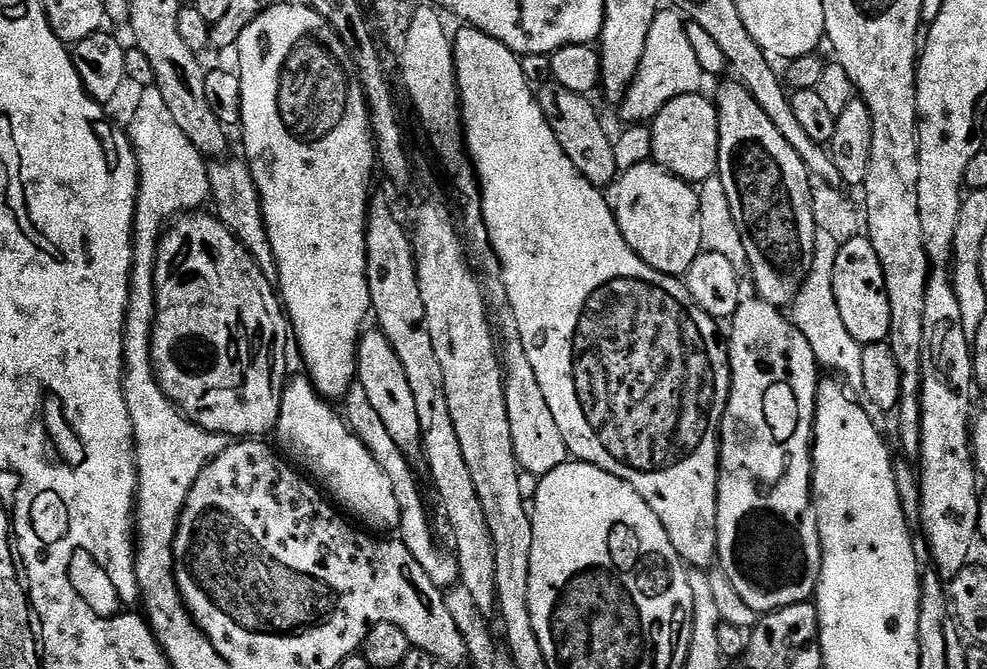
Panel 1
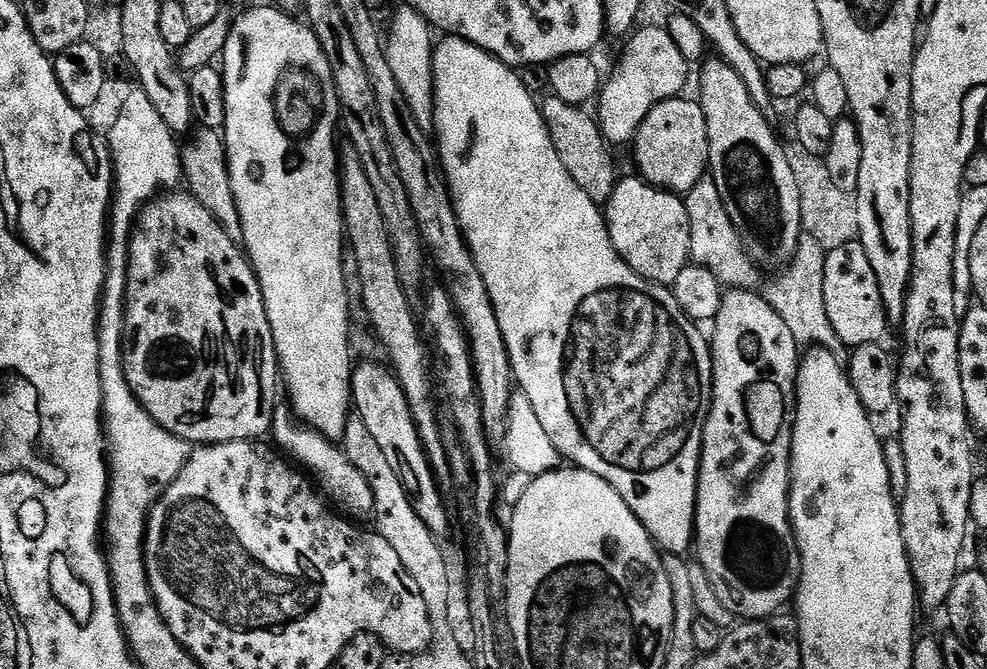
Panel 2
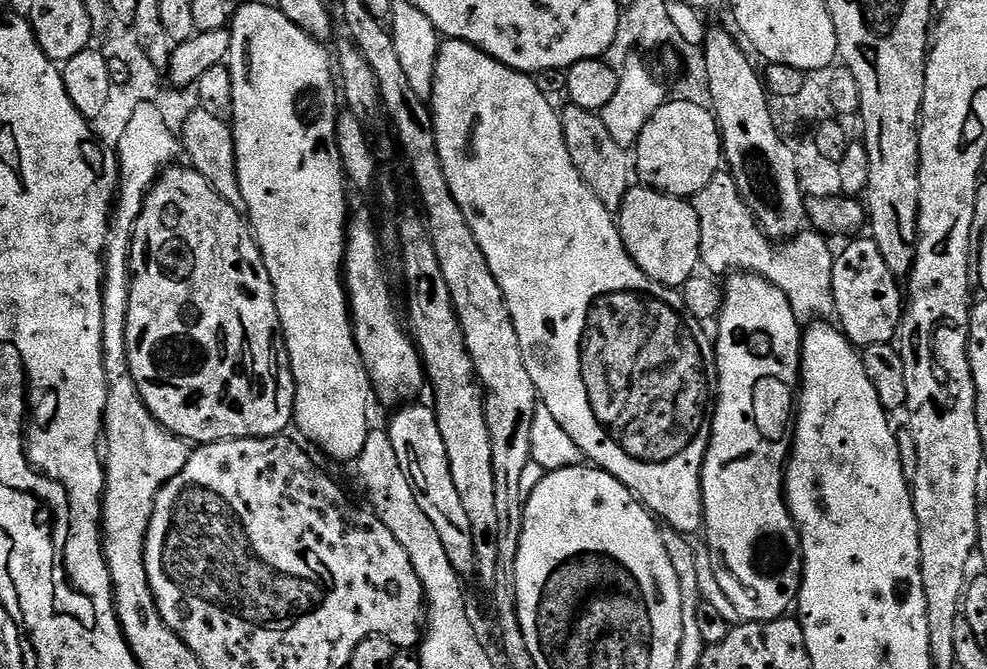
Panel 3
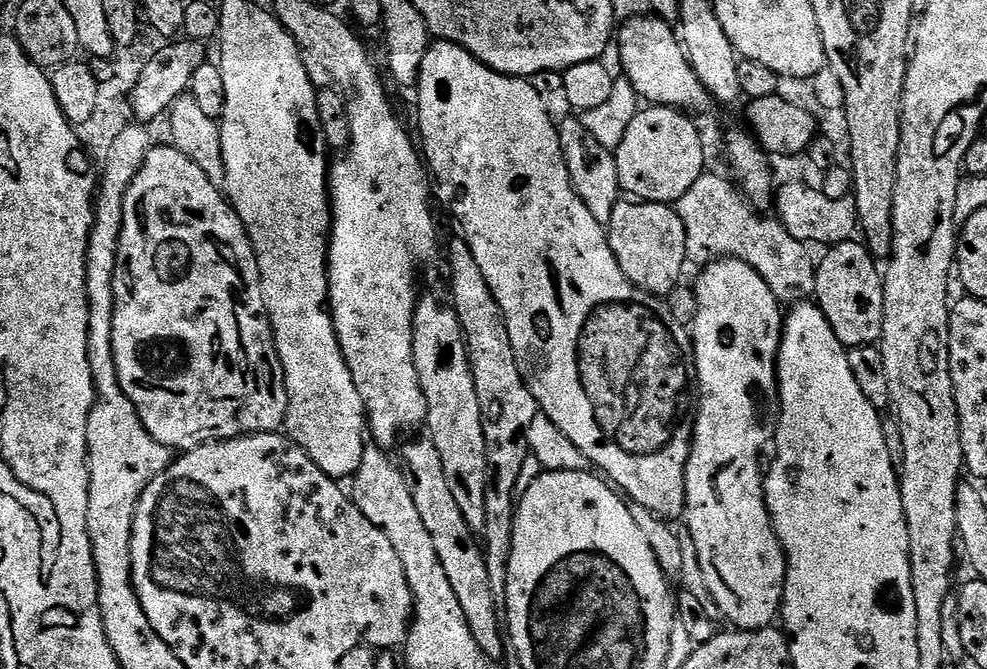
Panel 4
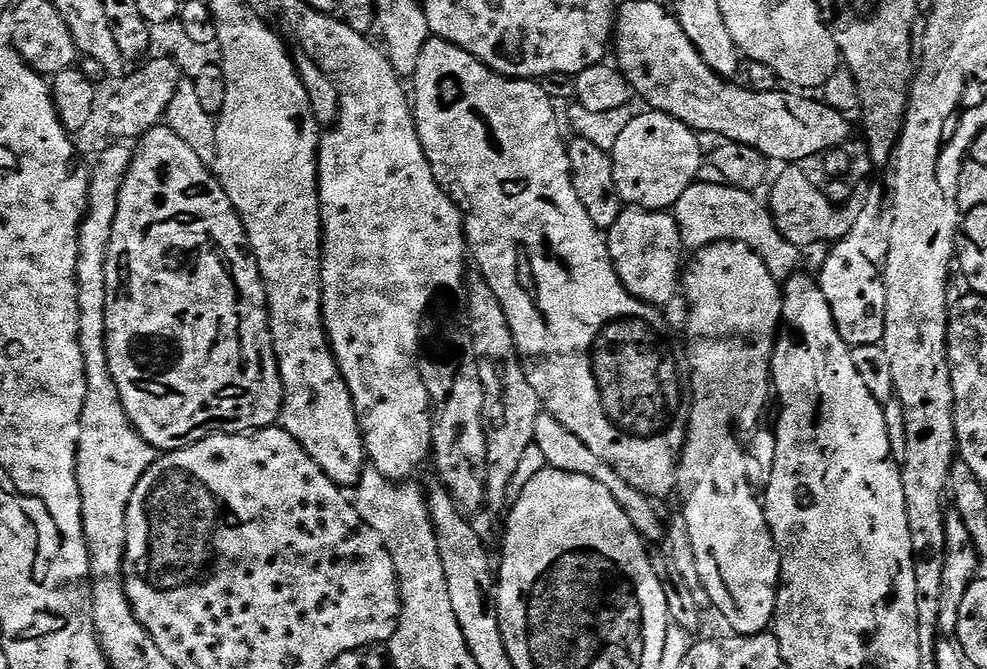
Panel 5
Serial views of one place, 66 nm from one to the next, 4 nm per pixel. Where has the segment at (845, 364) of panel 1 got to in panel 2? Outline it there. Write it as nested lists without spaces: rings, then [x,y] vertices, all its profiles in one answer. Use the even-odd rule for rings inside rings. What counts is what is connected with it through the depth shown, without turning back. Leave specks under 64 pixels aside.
[[[809,236],[803,237],[798,251],[796,251],[796,256],[789,267],[790,274],[786,275],[777,286],[778,294],[769,295],[768,300],[775,307],[777,314],[789,326],[797,343],[804,346],[824,347],[840,356],[845,353],[846,346],[837,338],[826,309],[826,256],[827,251],[816,239]]]

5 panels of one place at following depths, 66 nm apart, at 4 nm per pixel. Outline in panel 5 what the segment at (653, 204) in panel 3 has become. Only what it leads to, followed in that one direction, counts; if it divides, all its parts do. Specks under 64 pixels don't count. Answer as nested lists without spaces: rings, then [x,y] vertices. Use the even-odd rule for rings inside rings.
[[[635,206],[625,207],[618,222],[607,229],[606,243],[612,265],[629,294],[653,306],[663,306],[676,297],[682,284],[682,245],[679,227],[672,214],[667,211],[651,212],[648,208]]]

